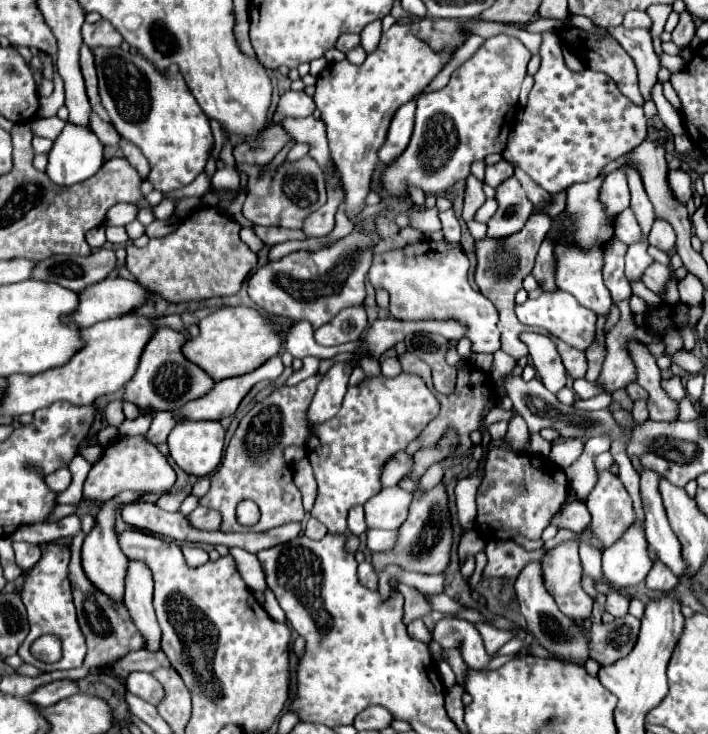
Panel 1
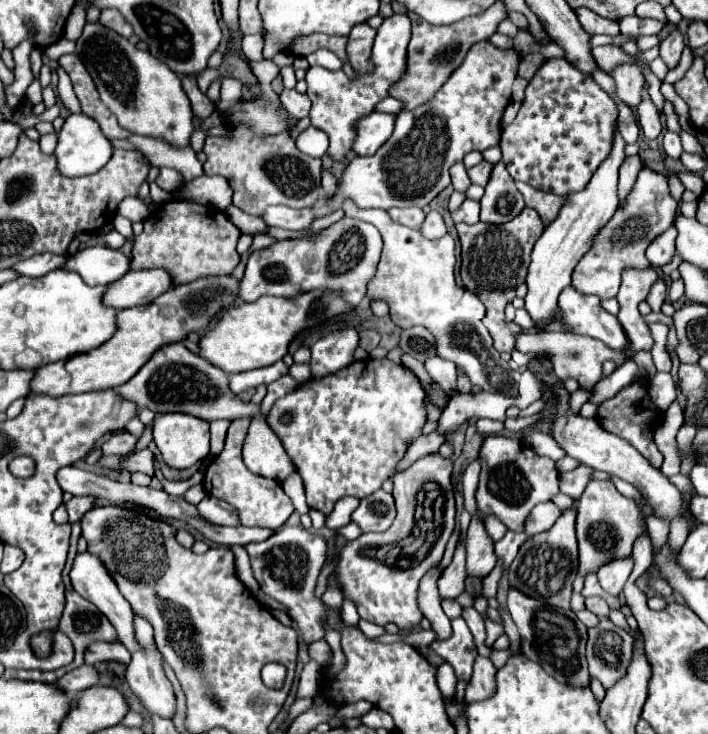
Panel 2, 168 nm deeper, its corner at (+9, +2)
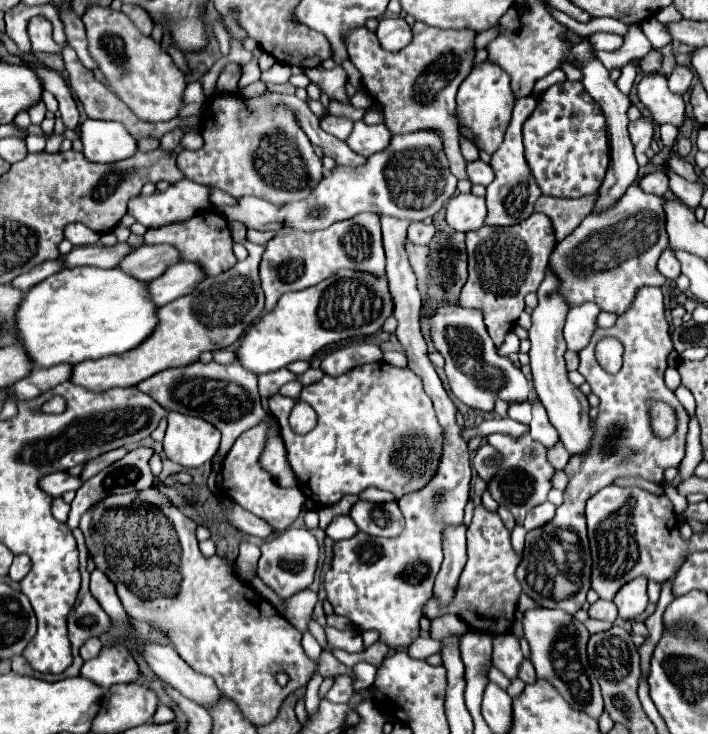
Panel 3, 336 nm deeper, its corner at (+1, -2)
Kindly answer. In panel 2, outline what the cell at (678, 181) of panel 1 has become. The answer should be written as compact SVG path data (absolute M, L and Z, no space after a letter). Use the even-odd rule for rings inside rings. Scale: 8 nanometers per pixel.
M643 168L627 198L621 200L615 216L597 232L591 248L583 254L583 258L575 266L573 288L583 294L599 296L601 300L615 298L621 286L621 272L625 268L643 270L651 266L649 260L645 258L645 250L659 234L663 234L671 226L671 220L675 220L677 216L677 208L679 202L669 194L667 176Z

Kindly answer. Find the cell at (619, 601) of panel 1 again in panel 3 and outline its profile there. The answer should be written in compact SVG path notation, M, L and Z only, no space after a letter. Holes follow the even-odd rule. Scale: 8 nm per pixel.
M597 600L595 604L591 604L589 608L589 616L597 618L597 620L607 620L607 622L615 622L617 620L617 608L613 602L609 600Z

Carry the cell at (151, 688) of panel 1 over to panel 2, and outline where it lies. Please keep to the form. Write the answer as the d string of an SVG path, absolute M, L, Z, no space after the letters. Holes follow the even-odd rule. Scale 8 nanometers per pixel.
M135 616L135 634L137 634L137 640L139 640L143 650L135 652L133 658L131 658L131 662L127 666L127 682L129 682L131 690L137 694L137 698L143 702L143 706L151 714L157 714L157 716L163 716L163 718L171 718L171 716L175 716L175 692L173 692L173 686L167 680L165 672L163 672L163 658L155 650L153 628L141 616Z

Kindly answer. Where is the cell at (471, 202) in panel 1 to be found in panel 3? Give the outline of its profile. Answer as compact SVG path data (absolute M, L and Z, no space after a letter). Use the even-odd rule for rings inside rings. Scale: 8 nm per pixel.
M415 22L413 40L401 52L381 48L377 36L367 28L357 28L347 36L349 60L363 76L367 92L383 104L385 124L393 134L407 134L419 128L437 128L443 132L449 168L459 180L469 180L467 160L459 150L459 132L455 124L455 94L459 84L469 76L475 58L475 32L441 30Z

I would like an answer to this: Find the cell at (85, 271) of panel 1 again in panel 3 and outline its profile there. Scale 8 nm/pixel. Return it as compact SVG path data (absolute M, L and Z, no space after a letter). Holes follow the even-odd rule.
M159 244L159 246L139 246L135 252L127 254L119 268L125 270L129 276L135 276L137 280L149 282L157 276L161 276L169 266L179 262L179 254L173 246Z

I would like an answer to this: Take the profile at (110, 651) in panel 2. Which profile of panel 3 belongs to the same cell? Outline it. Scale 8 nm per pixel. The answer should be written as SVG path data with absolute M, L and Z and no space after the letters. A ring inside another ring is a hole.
M91 638L91 640L87 640L87 642L83 644L83 648L81 648L81 658L83 658L83 660L91 660L91 658L99 656L99 652L101 652L101 640L99 640L99 638Z

